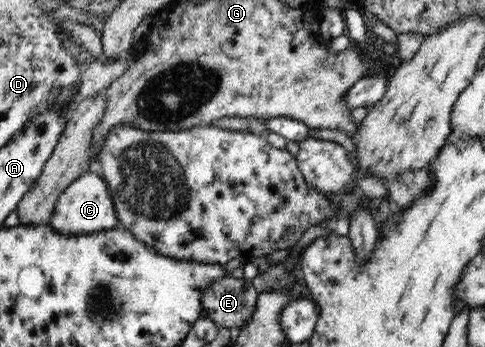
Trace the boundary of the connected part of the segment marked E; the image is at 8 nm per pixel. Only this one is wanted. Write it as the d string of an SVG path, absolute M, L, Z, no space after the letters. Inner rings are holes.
M244 277L212 279L207 287L201 290L199 316L235 331L250 318L257 292L253 282Z

